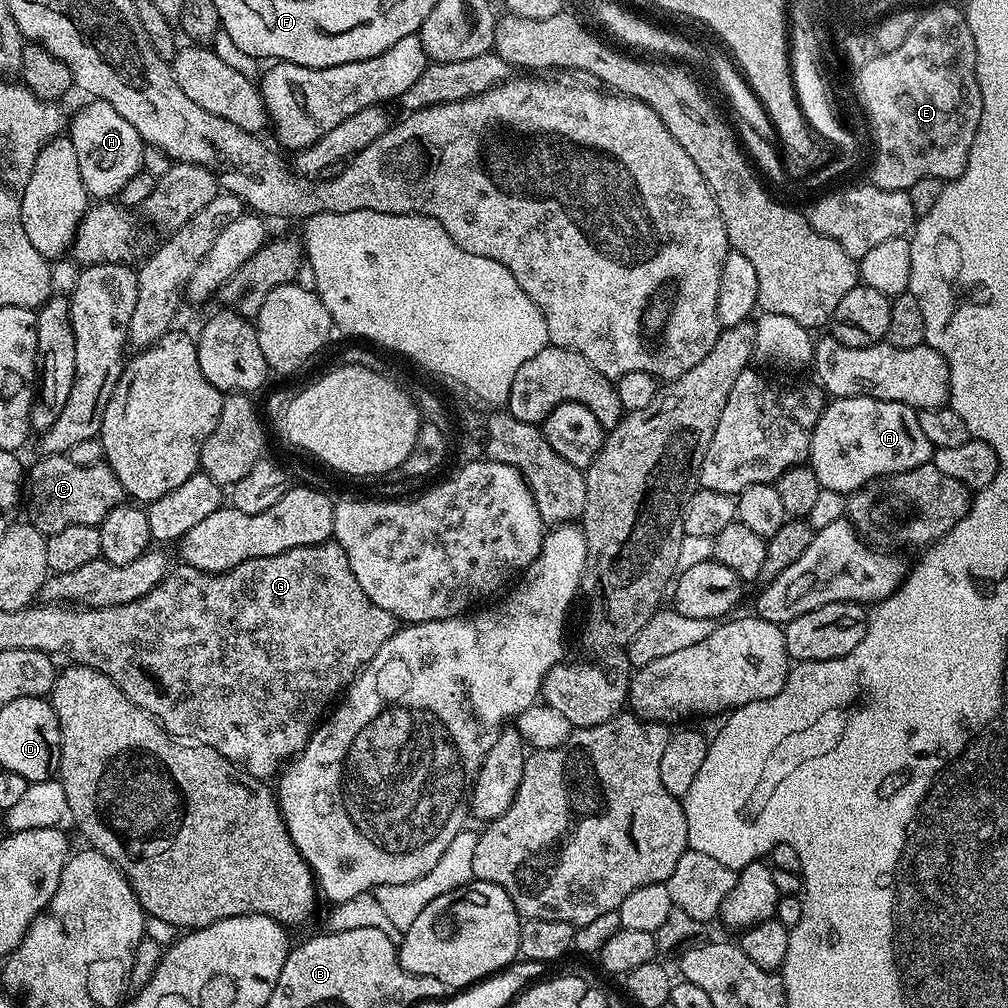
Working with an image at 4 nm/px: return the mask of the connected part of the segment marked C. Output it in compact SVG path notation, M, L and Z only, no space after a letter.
M48 454L26 472L27 523L33 524L46 538L66 530L66 526L95 524L104 521L106 514L125 503L126 493L114 470L101 462L90 466L78 466L70 462L66 454Z

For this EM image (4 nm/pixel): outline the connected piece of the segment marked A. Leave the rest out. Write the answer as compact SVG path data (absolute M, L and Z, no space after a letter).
M842 396L825 403L824 412L812 431L808 460L814 474L818 474L821 488L841 494L859 491L873 480L883 476L909 472L933 459L934 449L930 438L922 430L917 409L893 400L879 400L869 396Z

